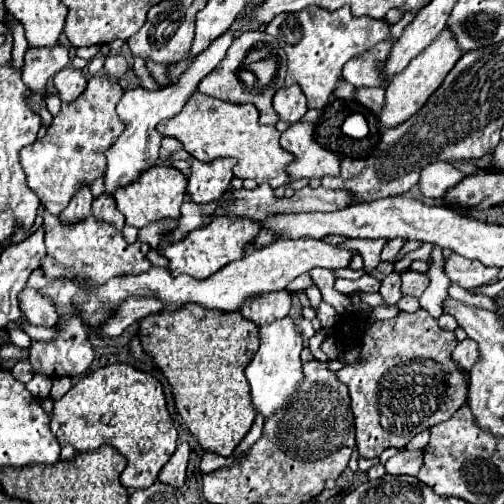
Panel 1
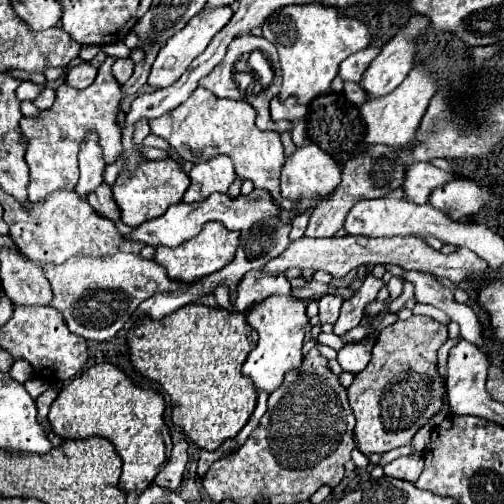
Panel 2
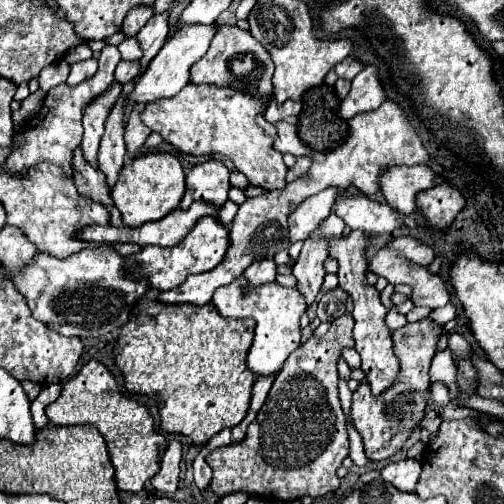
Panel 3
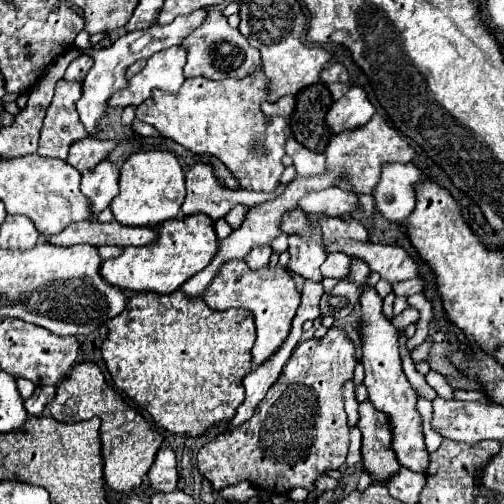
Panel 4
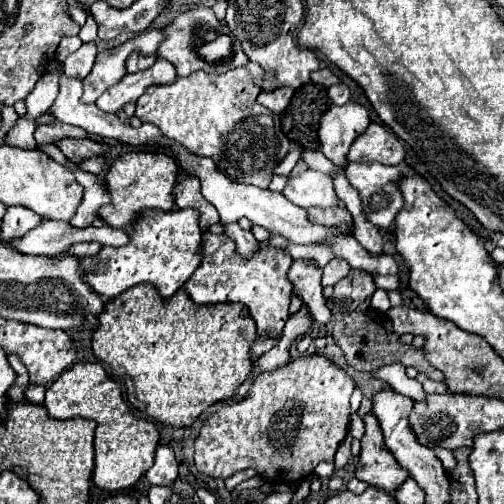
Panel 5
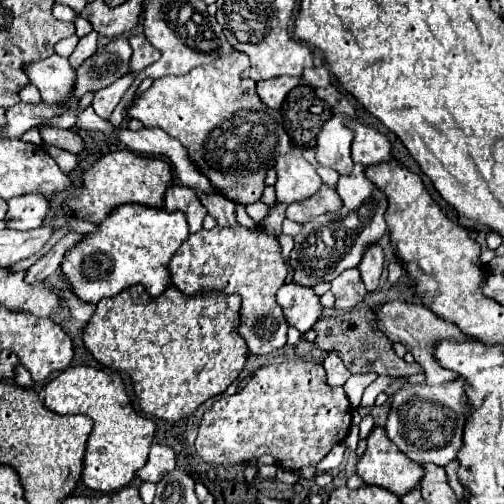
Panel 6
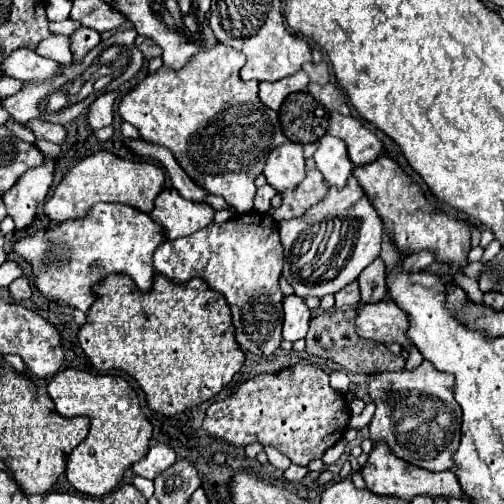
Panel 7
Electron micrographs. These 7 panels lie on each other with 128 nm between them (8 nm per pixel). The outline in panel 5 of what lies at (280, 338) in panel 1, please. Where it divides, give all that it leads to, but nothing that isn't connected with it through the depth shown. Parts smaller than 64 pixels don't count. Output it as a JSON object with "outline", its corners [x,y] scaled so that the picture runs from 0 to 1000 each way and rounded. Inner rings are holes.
{"outline":[[[405,460],[405,524],[381,544],[373,556],[369,575],[389,603],[437,603],[437,599],[476,599],[496,615],[496,627],[508,639],[512,671],[500,683],[500,702],[520,706],[528,702],[560,663],[560,651],[575,627],[575,587],[579,587],[579,560],[571,556],[571,524],[579,512],[563,496],[536,492],[532,480],[516,484],[516,508],[500,516],[484,516],[468,508],[464,484],[452,468],[429,468]]]}

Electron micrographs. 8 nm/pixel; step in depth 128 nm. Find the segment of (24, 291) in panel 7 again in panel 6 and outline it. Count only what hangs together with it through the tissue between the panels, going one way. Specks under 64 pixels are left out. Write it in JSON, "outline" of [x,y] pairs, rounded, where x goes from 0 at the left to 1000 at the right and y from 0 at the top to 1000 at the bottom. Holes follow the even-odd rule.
{"outline":[[[139,452],[139,456],[127,464],[127,472],[119,472],[119,476],[103,488],[103,496],[95,496],[67,528],[56,532],[52,556],[56,556],[60,563],[67,563],[71,556],[87,556],[87,552],[103,548],[103,544],[119,532],[119,520],[127,516],[131,500],[135,500],[147,484],[155,484],[159,476],[167,476],[167,472],[171,472],[171,464],[159,464],[159,460],[151,460],[151,456]]]}

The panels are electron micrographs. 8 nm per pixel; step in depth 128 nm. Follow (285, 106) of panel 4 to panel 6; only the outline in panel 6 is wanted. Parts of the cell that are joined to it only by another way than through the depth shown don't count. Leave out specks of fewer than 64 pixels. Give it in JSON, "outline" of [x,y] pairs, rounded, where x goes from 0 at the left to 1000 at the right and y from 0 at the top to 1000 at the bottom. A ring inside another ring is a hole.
{"outline":[[[552,151],[552,155],[540,155],[540,159],[520,159],[512,163],[512,190],[516,198],[532,210],[532,214],[544,214],[544,218],[556,218],[571,183],[579,175],[587,175],[595,167],[595,155],[579,155],[579,151]]]}

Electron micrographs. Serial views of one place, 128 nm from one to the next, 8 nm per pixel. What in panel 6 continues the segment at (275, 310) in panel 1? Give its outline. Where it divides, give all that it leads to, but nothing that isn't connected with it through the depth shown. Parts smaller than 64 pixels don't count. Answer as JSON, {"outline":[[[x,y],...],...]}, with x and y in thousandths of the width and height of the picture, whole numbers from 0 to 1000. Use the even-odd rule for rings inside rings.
{"outline":[[[393,385],[401,405],[409,409],[413,425],[433,440],[433,448],[452,452],[452,448],[472,448],[468,437],[468,405],[460,397],[448,397],[444,389],[405,389]]]}

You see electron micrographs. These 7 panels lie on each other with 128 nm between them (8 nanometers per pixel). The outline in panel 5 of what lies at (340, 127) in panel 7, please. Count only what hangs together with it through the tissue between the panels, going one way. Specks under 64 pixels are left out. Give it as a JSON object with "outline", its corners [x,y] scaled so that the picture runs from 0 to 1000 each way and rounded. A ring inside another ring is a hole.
{"outline":[[[738,242],[722,266],[714,266],[694,298],[687,317],[706,325],[794,325],[806,310],[806,294],[790,274],[750,242]]]}

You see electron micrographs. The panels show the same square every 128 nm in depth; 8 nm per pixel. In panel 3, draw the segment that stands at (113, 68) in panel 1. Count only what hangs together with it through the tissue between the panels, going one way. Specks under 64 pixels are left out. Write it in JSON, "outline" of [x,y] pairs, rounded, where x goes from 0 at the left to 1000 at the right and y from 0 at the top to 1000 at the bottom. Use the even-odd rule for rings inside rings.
{"outline":[[[238,119],[234,135],[230,135],[230,143],[226,143],[226,155],[230,155],[238,167],[250,167],[254,159],[270,155],[274,143],[278,143],[278,127],[274,127],[274,123],[246,123],[246,119]]]}

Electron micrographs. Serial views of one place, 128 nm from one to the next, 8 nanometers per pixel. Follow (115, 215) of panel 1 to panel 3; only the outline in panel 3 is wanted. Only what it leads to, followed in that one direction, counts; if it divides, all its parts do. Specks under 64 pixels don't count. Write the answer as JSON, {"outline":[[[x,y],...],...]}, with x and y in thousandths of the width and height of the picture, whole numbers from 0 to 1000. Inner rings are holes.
{"outline":[[[151,294],[151,310],[147,310],[147,325],[151,333],[151,373],[159,381],[159,389],[179,393],[202,409],[210,409],[214,417],[226,413],[226,397],[218,393],[218,373],[210,365],[210,349],[198,337],[175,333],[175,325],[167,325],[167,313],[159,310],[159,294]]]}

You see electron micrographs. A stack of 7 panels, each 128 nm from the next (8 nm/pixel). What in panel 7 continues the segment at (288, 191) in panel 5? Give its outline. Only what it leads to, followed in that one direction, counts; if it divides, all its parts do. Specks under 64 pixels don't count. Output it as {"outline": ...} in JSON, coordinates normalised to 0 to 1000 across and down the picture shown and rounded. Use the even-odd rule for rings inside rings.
{"outline":[[[567,282],[556,294],[544,294],[532,310],[532,325],[524,329],[524,349],[556,385],[591,373],[607,353],[599,286]]]}

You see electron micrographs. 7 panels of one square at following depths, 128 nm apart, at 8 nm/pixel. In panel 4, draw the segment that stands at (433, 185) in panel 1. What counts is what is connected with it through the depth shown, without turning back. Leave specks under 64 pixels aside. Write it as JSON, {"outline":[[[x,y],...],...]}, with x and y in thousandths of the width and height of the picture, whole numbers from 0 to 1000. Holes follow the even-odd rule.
{"outline":[[[762,325],[754,365],[746,369],[746,413],[778,440],[798,444],[821,417],[821,369],[837,341],[825,325]]]}

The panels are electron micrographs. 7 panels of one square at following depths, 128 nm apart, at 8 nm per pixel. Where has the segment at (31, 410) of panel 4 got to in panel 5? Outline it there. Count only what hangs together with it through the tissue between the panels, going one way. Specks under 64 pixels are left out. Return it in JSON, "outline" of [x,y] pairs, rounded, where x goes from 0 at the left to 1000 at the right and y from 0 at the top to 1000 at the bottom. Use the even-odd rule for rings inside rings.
{"outline":[[[56,766],[56,778],[48,782],[48,790],[60,802],[87,802],[87,782],[91,782],[87,766]]]}

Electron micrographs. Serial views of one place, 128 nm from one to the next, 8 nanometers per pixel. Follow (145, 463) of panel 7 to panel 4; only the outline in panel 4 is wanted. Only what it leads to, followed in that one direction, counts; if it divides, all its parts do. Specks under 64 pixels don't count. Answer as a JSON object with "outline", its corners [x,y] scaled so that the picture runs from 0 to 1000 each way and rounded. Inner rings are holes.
{"outline":[[[321,885],[310,901],[310,913],[294,937],[298,960],[310,976],[341,976],[353,960],[353,933],[349,933],[349,901],[337,885]]]}

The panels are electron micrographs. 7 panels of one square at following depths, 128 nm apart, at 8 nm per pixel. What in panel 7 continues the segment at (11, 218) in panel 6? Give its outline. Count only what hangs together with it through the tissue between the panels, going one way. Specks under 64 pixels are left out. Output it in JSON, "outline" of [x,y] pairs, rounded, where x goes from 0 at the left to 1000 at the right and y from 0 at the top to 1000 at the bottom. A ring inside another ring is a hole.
{"outline":[[[91,313],[87,329],[56,337],[48,349],[40,349],[28,373],[20,373],[4,389],[16,425],[32,444],[32,456],[56,452],[71,437],[71,417],[87,401],[95,373],[103,365],[103,337],[107,321],[103,313]]]}

